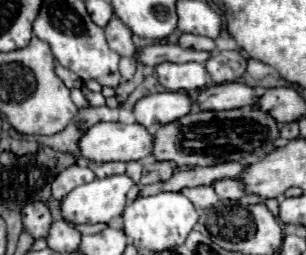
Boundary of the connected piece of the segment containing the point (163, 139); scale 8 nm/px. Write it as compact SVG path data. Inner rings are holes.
M234 108L222 112L190 112L170 124L162 124L154 132L152 156L156 160L176 162L180 168L194 166L214 166L222 162L252 162L264 158L274 150L274 140L278 138L278 124L258 108Z

